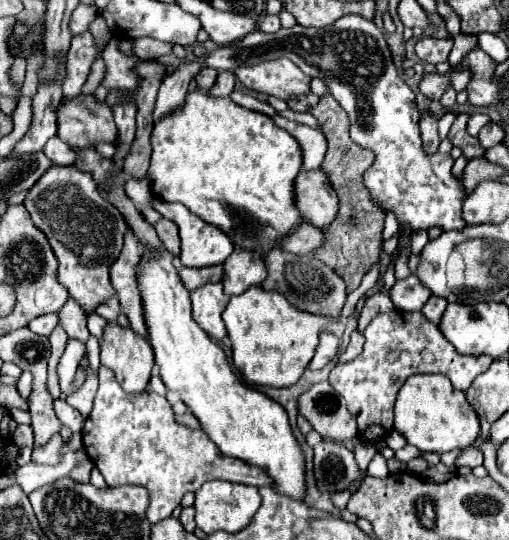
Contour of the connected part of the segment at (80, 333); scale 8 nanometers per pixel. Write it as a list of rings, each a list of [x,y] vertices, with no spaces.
[[[72,298],[68,300],[68,304],[64,304],[64,308],[58,316],[70,338],[86,342],[86,338],[90,336],[90,332],[86,328],[86,316],[84,316],[84,310]]]

